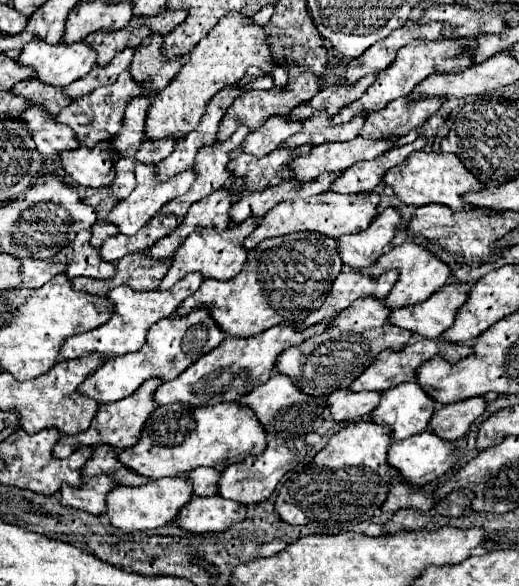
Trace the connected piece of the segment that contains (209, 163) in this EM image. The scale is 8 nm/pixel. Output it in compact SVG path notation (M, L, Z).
M240 126L226 142L200 148L192 166L196 170L196 180L192 182L190 190L182 198L168 202L168 206L162 208L162 214L174 214L182 222L188 214L188 206L220 190L220 186L226 186L232 180L232 174L228 174L226 170L228 152L240 146L246 134L248 134L248 128Z

